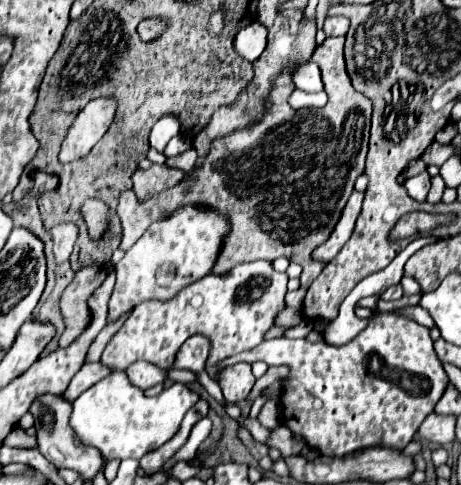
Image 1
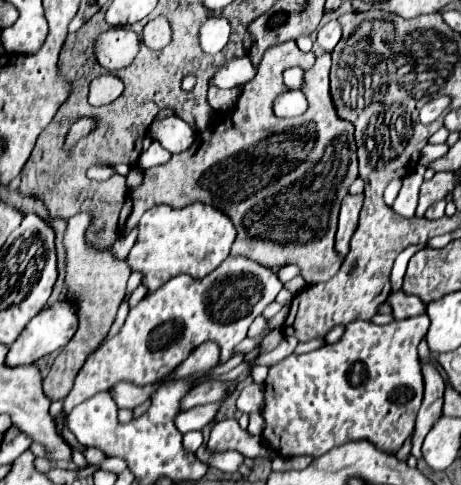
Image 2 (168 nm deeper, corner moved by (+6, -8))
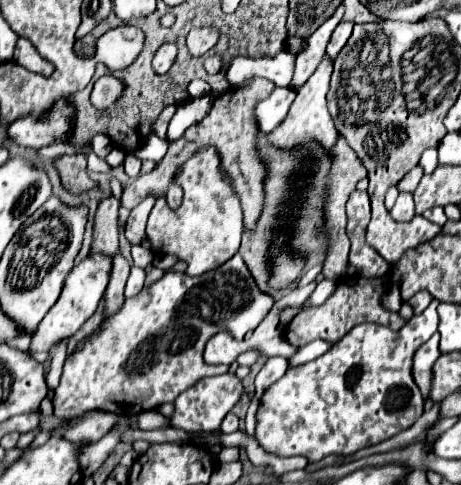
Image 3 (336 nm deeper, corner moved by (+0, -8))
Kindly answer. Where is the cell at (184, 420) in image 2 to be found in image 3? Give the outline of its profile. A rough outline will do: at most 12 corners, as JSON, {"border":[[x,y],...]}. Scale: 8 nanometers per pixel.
{"border":[[151,410],[141,412],[139,428],[167,428],[167,416]]}

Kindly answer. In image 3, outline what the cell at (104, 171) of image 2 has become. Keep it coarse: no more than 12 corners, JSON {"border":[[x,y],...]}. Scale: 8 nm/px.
{"border":[[94,136],[94,153],[105,161],[112,147],[107,136]]}

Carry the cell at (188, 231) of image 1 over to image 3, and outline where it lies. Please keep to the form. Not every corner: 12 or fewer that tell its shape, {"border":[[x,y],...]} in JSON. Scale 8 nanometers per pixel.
{"border":[[215,148],[187,160],[159,198],[147,240],[201,276],[237,254],[239,198]]}

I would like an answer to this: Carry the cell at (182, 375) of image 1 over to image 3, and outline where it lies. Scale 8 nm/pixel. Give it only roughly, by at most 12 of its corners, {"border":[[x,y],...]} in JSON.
{"border":[[437,304],[359,324],[261,396],[277,456],[355,454],[423,414]]}

